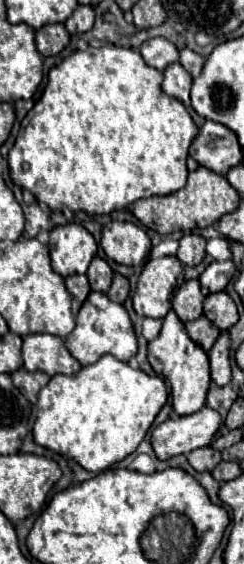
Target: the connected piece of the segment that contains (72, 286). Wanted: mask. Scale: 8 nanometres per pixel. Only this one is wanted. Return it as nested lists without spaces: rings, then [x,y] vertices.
[[[69,275],[65,279],[65,285],[67,285],[67,291],[73,297],[73,313],[77,313],[79,307],[83,305],[83,301],[87,299],[89,291],[91,291],[89,281],[87,281],[87,275]]]

